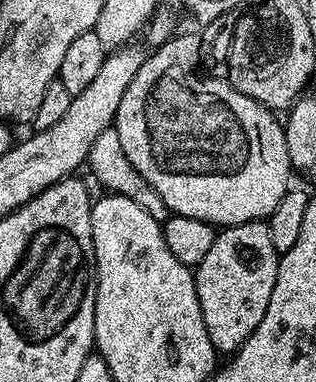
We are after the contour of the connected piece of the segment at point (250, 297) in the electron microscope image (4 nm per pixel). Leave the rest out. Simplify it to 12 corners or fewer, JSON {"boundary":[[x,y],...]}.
{"boundary":[[266,221],[220,229],[194,267],[205,332],[253,336],[280,257]]}

